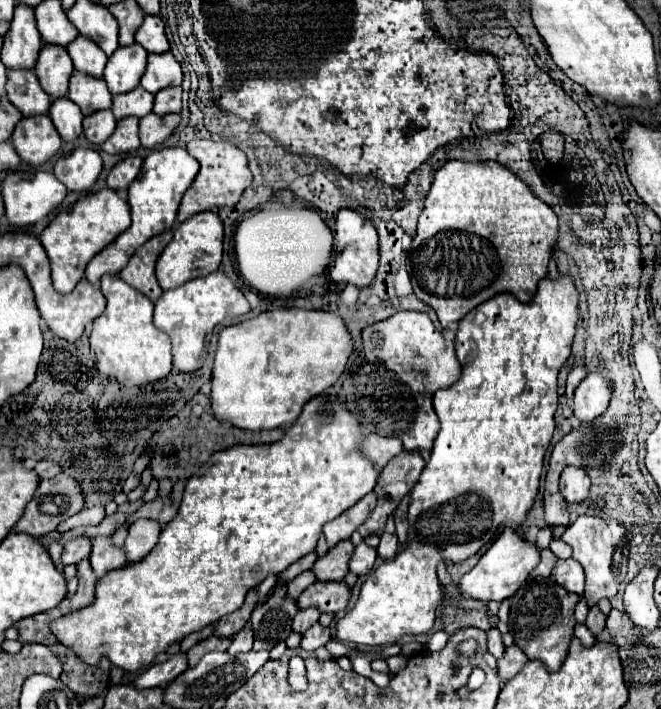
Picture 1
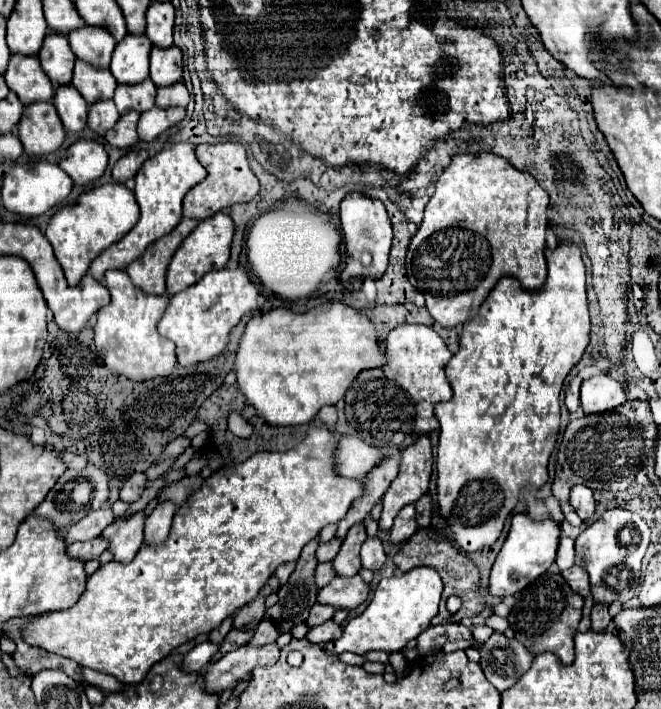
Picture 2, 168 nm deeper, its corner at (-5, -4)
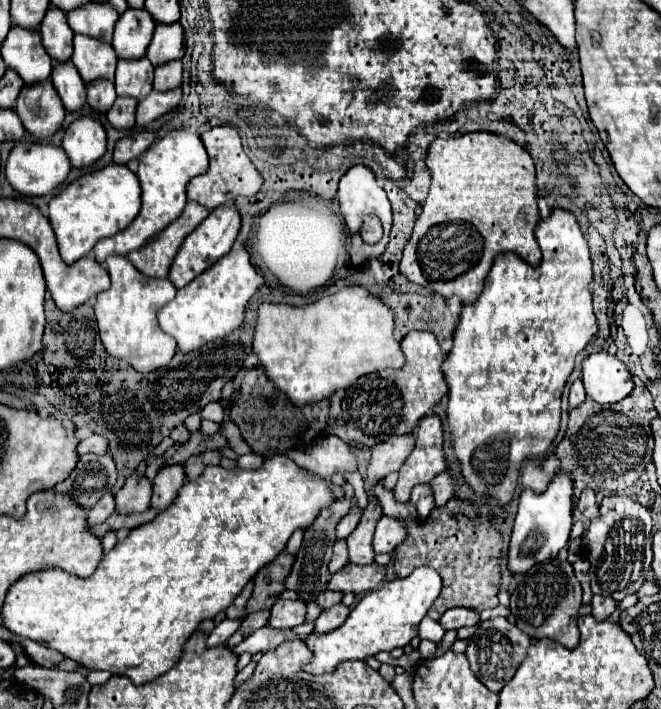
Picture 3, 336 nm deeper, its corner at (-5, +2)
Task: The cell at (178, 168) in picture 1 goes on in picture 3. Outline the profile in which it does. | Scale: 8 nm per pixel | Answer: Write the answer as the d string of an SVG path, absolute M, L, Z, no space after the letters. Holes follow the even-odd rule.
M169 131L161 141L157 141L153 147L149 147L145 151L145 159L139 159L139 183L141 183L141 211L137 215L137 219L123 231L119 231L117 235L113 235L111 239L101 239L97 243L97 247L93 249L95 253L95 261L97 263L105 263L105 259L109 255L129 255L131 251L139 249L147 239L151 239L153 235L157 235L161 229L165 229L171 221L175 221L185 203L185 185L195 177L201 175L203 171L207 171L209 167L209 157L205 153L205 147L199 139L199 135L189 133L189 131Z

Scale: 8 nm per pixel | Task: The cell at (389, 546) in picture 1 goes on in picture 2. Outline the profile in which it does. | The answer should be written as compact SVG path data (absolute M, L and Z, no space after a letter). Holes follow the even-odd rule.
M407 505L399 511L393 529L391 529L391 541L393 543L401 543L407 541L407 537L415 535L415 531L419 529L417 521L415 521L415 505Z

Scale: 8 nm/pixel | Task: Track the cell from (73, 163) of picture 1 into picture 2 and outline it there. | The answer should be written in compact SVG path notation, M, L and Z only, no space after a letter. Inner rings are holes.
M79 139L67 149L67 157L61 159L61 169L77 185L87 185L99 179L107 167L107 151L95 139Z

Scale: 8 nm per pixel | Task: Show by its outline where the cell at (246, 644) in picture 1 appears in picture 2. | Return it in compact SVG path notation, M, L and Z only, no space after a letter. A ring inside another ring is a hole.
M263 619L257 629L255 629L255 635L251 639L249 645L255 645L255 647L261 647L261 645L267 645L267 643L275 643L279 637L279 629L275 629L275 625L271 625L271 621Z

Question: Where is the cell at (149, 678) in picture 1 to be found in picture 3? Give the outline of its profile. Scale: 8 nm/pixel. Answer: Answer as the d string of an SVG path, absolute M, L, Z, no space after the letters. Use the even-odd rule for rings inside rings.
M223 619L213 631L211 631L211 635L207 637L207 647L217 647L217 645L223 645L237 629L239 629L239 625L241 625L241 621L239 619Z

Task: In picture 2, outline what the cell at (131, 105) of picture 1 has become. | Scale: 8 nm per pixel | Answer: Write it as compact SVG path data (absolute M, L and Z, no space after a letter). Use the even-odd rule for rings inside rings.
M147 77L147 81L141 81L139 85L119 85L113 101L115 101L119 113L125 113L129 109L143 113L155 105L155 91L157 91L157 87Z

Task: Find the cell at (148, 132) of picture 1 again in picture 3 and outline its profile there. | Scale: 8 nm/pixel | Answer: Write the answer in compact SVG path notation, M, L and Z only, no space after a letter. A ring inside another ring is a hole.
M181 89L175 91L167 91L167 93L157 93L153 91L151 95L147 95L147 99L139 101L137 105L137 125L145 127L151 121L159 119L161 115L169 113L171 109L175 109L181 101Z

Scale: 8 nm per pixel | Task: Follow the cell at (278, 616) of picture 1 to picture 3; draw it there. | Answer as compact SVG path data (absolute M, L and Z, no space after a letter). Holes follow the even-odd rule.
M349 483L343 485L345 489L345 499L343 501L335 501L331 507L323 509L321 515L315 519L313 527L305 531L305 537L303 537L303 545L299 549L299 553L295 555L295 563L293 563L293 569L289 573L289 577L285 579L285 589L293 589L299 593L299 599L301 601L311 601L311 597L315 597L315 591L319 591L319 587L325 591L325 585L329 581L329 571L327 571L327 563L331 559L331 549L333 549L333 543L335 543L335 525L339 523L341 517L345 517L349 513L349 499L353 495L353 487Z

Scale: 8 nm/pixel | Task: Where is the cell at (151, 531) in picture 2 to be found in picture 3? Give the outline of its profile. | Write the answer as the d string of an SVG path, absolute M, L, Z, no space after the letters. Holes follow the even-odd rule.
M181 465L163 467L155 477L151 509L157 513L169 509L173 505L173 501L177 499L177 493L183 487L183 483L185 483L185 473L183 473Z

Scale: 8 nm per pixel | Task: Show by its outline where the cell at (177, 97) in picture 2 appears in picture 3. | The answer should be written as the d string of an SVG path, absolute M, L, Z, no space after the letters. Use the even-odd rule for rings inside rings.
M181 61L169 63L169 67L157 67L153 89L155 91L173 91L173 89L181 87L181 73L183 73Z

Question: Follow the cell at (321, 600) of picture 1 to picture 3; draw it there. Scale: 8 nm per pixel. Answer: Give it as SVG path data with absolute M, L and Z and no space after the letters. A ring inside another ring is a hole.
M347 563L341 571L337 571L331 581L327 583L327 589L339 591L339 593L367 593L379 587L379 583L385 577L385 567L379 565L353 565Z

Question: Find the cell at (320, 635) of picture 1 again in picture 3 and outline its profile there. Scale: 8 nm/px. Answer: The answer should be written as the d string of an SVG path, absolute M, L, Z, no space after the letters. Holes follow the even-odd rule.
M339 603L339 605L331 607L331 609L325 609L325 611L317 617L313 633L315 633L315 635L323 635L323 633L329 633L329 631L337 629L337 627L347 619L347 615L349 615L349 607L345 607L343 603Z

